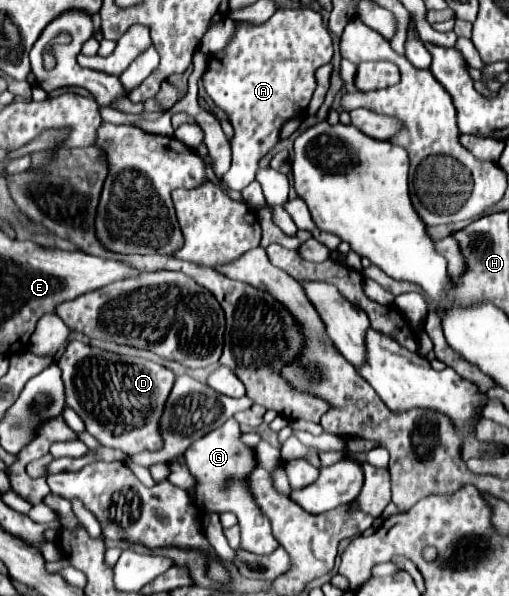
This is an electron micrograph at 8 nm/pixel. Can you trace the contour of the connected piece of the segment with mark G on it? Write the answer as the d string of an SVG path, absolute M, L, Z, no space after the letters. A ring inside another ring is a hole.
M231 418L215 431L207 433L203 439L197 439L185 451L185 461L189 465L189 471L197 475L195 497L199 507L203 511L213 511L213 513L223 513L223 511L235 513L241 527L241 549L255 555L271 555L279 547L279 541L271 535L269 519L261 515L259 507L253 503L253 497L249 495L249 491L245 491L245 487L237 487L237 483L231 483L231 487L225 487L225 481L229 477L231 481L237 481L237 477L245 477L245 473L249 473L255 467L253 463L255 453L251 447L245 447L239 441L239 435L241 435L239 423Z

